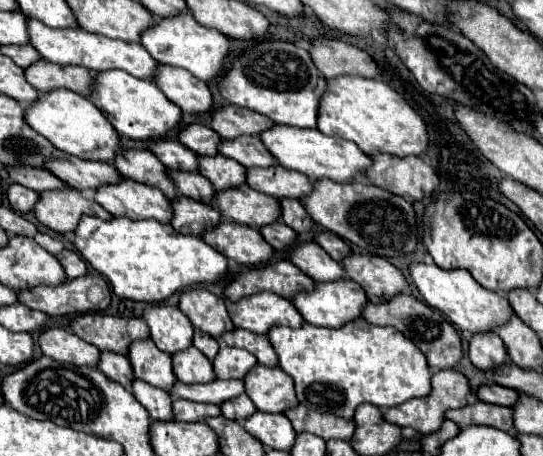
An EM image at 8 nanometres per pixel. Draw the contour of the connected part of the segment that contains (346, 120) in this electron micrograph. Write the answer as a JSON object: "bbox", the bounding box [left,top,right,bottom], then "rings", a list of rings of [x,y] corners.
{"bbox":[316,74,428,156],"rings":[[[346,74],[342,78],[326,80],[326,94],[322,94],[316,128],[326,136],[340,136],[354,142],[366,154],[388,152],[394,156],[420,156],[428,146],[426,124],[422,118],[398,92],[386,82],[374,78]]]}

